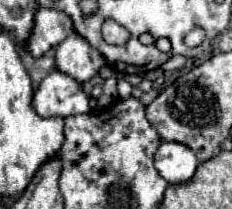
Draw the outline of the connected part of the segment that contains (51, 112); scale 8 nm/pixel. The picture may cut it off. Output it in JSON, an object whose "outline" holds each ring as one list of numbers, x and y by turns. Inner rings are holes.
{"outline":[[53,70,49,72,33,94,33,106,39,116,73,116,87,114,91,110,89,96,83,86,71,76]]}

